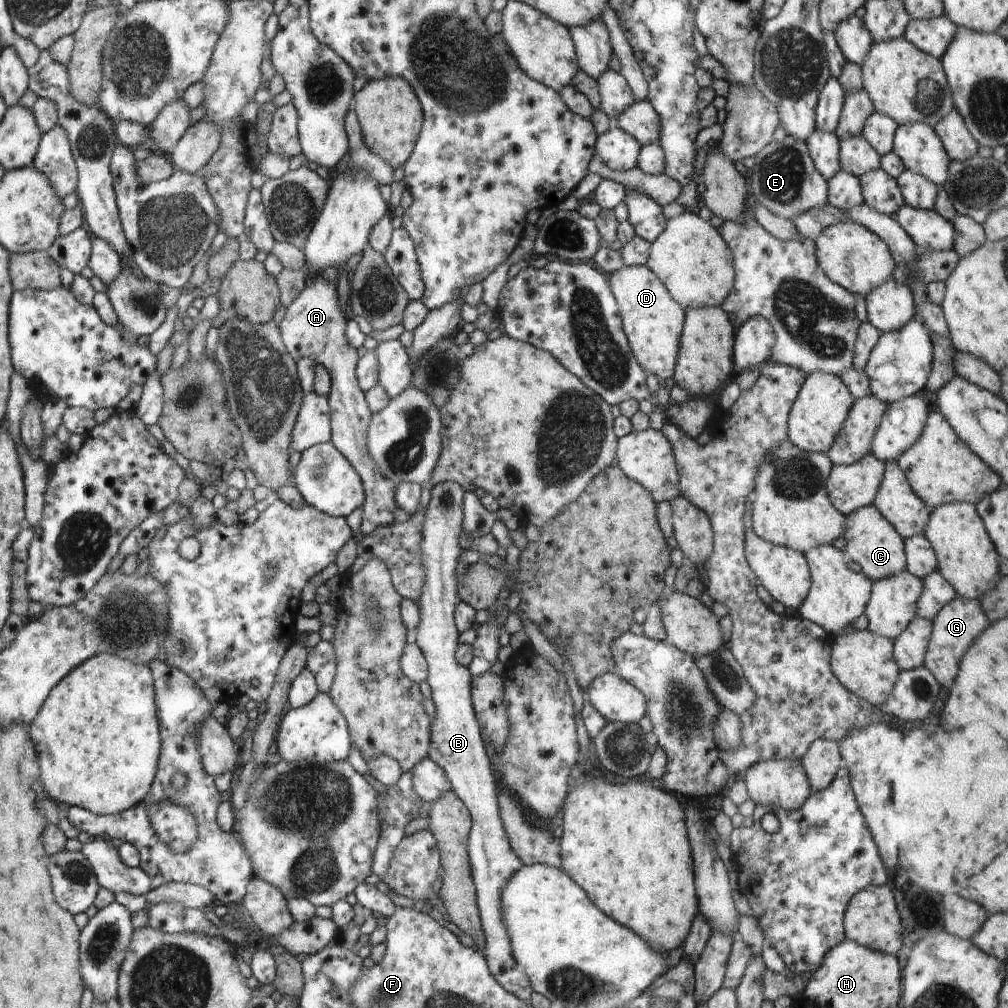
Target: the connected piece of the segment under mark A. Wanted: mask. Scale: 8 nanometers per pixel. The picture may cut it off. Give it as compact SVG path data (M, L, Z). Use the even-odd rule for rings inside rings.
M312 272L315 279L307 284L286 307L285 316L279 331L288 354L298 362L303 358L315 360L324 365L332 378L331 389L327 396L331 416L331 441L339 451L357 469L364 483L365 502L361 506L363 517L361 520L361 532L364 535L376 532L378 528L392 525L402 517L398 515L396 486L384 476L376 461L367 451L367 430L373 415L366 402L366 397L354 376L354 368L357 368L358 354L352 348L347 336L344 336L346 316L340 310L338 292L334 281L326 280L320 274Z

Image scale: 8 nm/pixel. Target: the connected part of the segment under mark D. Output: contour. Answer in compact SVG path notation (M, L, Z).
M644 264L624 266L621 270L606 275L610 288L619 306L630 350L638 364L660 380L673 376L685 309L676 302L662 281Z

